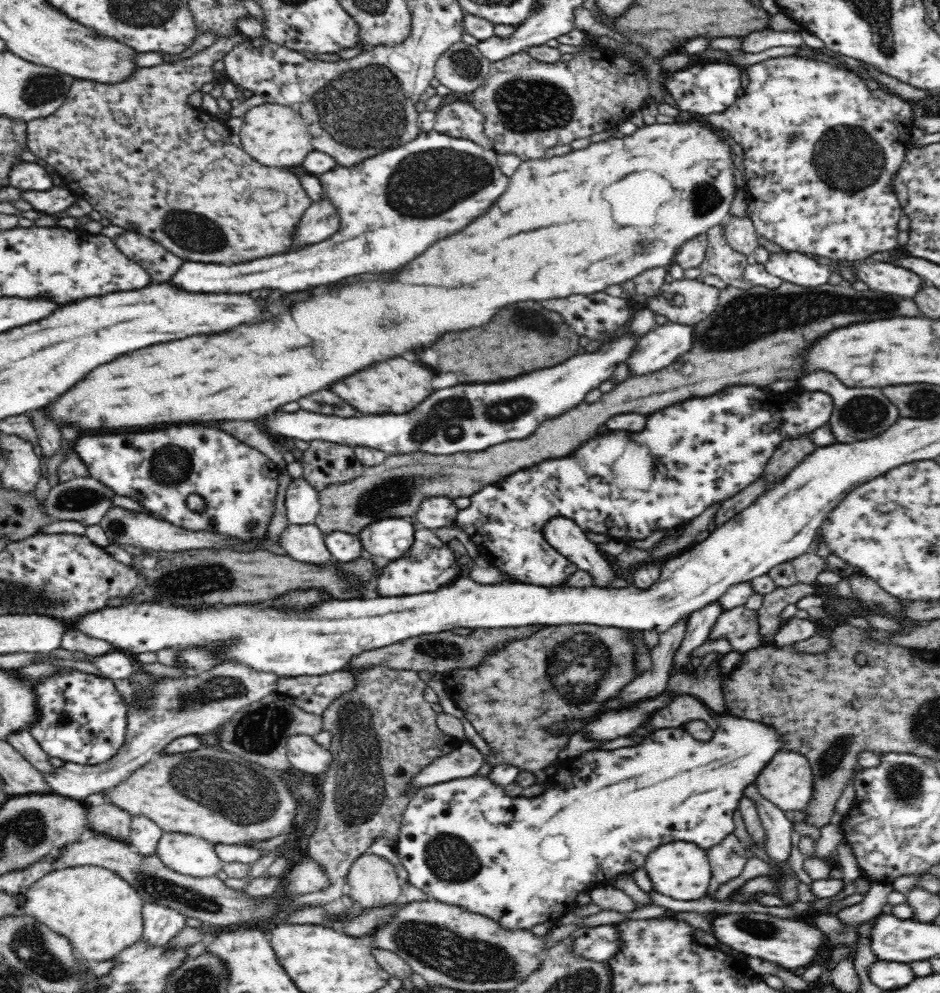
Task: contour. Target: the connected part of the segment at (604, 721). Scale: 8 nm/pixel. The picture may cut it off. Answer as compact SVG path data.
M660 695L653 699L646 699L633 709L620 709L619 711L604 711L597 719L594 719L582 731L588 738L598 740L614 740L620 736L630 736L632 730L646 723L646 718L664 706L668 706L671 700L668 695Z

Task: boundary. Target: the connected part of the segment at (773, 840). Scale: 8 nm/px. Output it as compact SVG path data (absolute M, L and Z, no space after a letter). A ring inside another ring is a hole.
M751 783L744 791L743 797L754 801L756 809L761 819L763 828L768 834L764 849L767 851L770 859L784 864L786 858L790 856L792 848L792 830L793 824L784 816L779 806L762 797L757 790L755 783Z

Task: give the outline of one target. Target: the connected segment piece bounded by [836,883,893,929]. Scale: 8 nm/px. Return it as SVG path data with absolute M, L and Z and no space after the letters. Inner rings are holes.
M872 883L870 891L865 894L862 902L838 910L836 917L840 919L842 927L857 928L860 924L882 914L882 907L888 904L888 895L892 892L893 886L891 884L883 886Z

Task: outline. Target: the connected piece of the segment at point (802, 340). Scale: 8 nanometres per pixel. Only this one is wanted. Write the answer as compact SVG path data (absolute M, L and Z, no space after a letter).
M783 282L782 286L774 290L764 286L752 286L750 289L738 289L732 286L721 289L720 300L716 311L710 317L697 322L693 326L692 349L684 353L677 362L645 375L628 377L618 383L610 392L602 393L600 400L594 404L586 404L568 410L564 416L544 421L535 430L531 437L524 440L506 441L479 453L456 453L451 455L436 456L426 453L408 453L387 455L385 461L378 466L364 467L363 473L354 480L339 485L330 485L319 492L320 512L314 520L314 524L324 533L342 531L355 536L369 524L378 522L383 518L411 519L420 508L424 499L435 496L447 496L452 500L456 498L471 497L485 486L506 478L509 474L522 470L525 467L534 466L548 458L562 458L576 450L588 438L592 438L598 432L598 426L618 414L635 413L650 415L668 406L693 397L716 394L728 386L754 385L756 387L768 386L776 380L795 380L800 374L802 358L798 354L808 348L818 338L826 336L830 330L848 326L854 322L870 322L870 320L884 320L884 318L896 318L896 316L916 316L920 314L914 306L914 300L888 296L884 298L882 292L866 290L866 292L854 292L854 288L846 283L824 284L821 286L804 287L793 283Z

